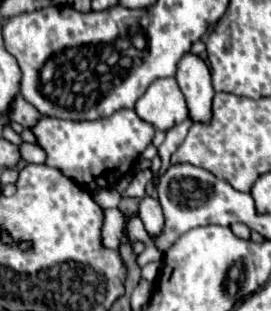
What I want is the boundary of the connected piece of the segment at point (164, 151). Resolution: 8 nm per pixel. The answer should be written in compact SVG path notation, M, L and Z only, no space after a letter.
M188 117L186 121L182 121L180 125L176 125L176 127L172 127L168 133L166 133L166 141L158 147L158 153L160 153L160 157L162 157L162 165L159 171L159 178L166 172L166 169L170 167L170 155L182 145L182 141L184 141L184 137L186 137L186 133L188 133L188 129L190 129L190 125L192 125L192 119Z

